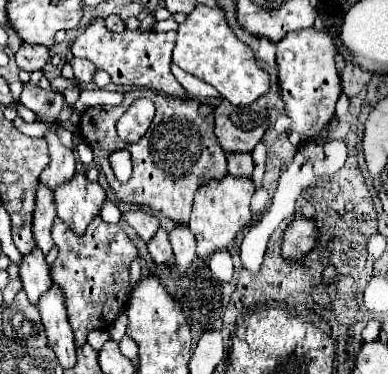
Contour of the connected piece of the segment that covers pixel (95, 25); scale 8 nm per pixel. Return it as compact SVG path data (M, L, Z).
M94 19L84 33L80 33L70 51L74 57L84 57L90 59L98 69L104 69L112 83L124 85L124 87L146 87L154 89L166 95L176 95L176 97L186 97L184 87L176 81L176 77L170 73L170 63L172 63L172 49L176 43L176 31L168 33L142 33L142 31L122 31L122 33L112 33L106 29L104 19Z

